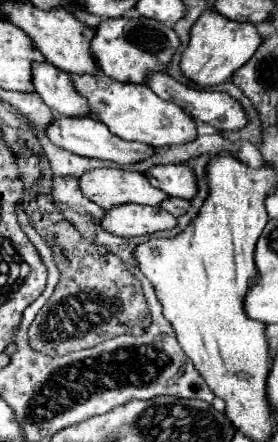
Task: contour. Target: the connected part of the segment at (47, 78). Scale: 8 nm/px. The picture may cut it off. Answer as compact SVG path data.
M50 62L32 64L32 84L40 98L62 116L88 116L90 108L82 96L76 94L66 72Z

